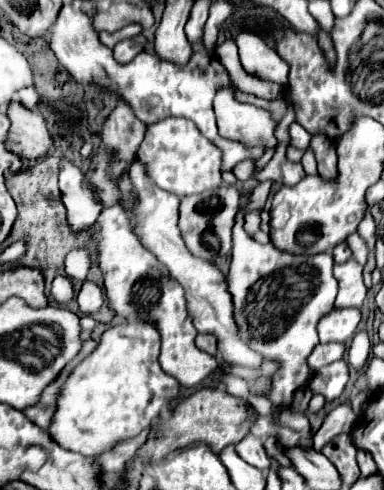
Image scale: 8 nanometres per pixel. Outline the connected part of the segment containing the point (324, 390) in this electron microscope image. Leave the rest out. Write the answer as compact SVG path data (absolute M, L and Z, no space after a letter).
M344 360L328 364L316 372L316 378L310 380L310 390L314 394L322 394L328 402L336 400L350 380L350 370Z

